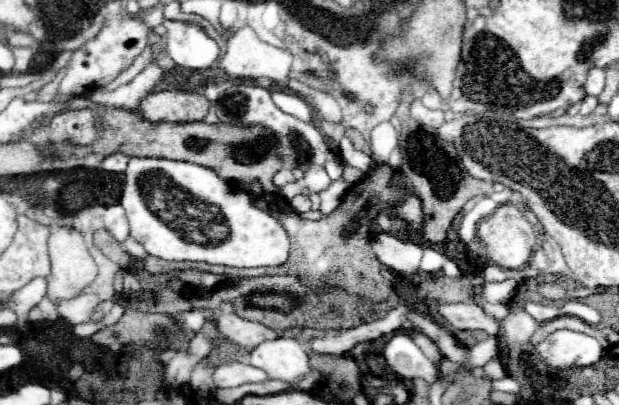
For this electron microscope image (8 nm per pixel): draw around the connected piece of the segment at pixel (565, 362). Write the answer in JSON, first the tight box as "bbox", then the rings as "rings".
{"bbox":[538,331,602,367],"rings":[[[554,331],[540,345],[538,353],[550,367],[588,367],[602,357],[602,345],[598,339],[578,331]]]}

